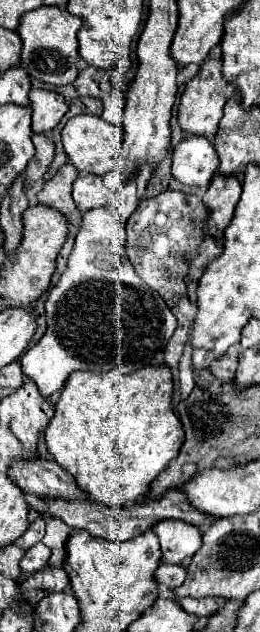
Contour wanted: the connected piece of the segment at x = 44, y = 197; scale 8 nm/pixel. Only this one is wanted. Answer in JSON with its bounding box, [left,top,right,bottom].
[38,163,80,227]

